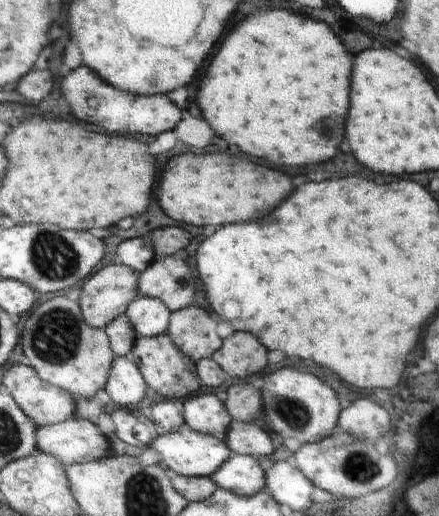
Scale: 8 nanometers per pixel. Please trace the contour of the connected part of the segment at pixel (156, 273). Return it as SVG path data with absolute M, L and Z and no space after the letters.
M174 256L154 259L139 273L139 295L160 299L171 312L194 305L197 290L201 285L187 262Z

